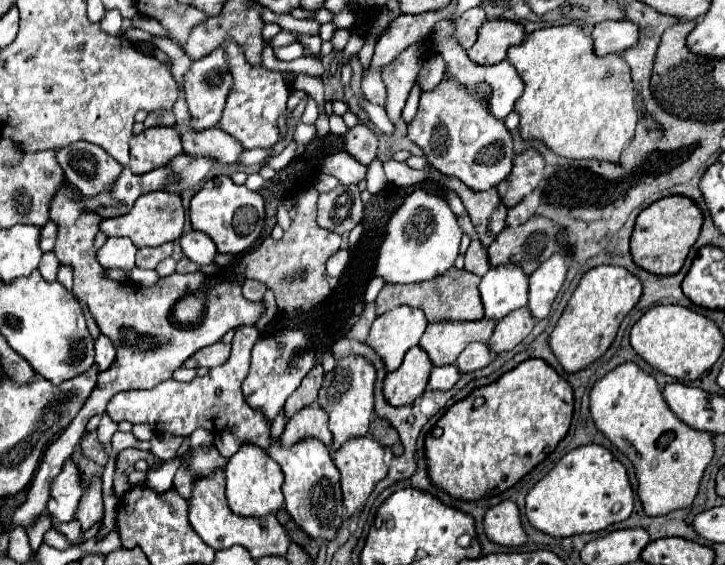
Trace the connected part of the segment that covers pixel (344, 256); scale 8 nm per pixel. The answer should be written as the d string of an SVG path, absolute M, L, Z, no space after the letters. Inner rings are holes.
M348 250L334 252L334 256L330 256L330 260L326 262L326 272L330 276L340 276L342 270L344 270L344 266L346 266L346 262L348 262L348 258L350 258Z

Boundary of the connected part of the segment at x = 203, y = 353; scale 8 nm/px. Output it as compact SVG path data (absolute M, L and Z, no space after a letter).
M218 342L214 346L206 346L198 352L194 352L194 356L190 356L190 360L186 360L186 368L200 368L200 366L206 366L206 368L214 368L214 366L220 366L228 360L230 356L230 344L224 344L224 342Z

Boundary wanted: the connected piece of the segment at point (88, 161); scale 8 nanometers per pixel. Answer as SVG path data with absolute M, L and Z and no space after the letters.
M90 142L70 144L58 150L56 158L66 174L66 180L88 198L110 188L122 170L122 166L108 156L106 150Z

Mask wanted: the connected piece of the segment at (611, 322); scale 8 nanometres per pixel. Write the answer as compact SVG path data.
M596 266L588 270L582 276L578 288L574 290L556 328L548 338L548 346L554 352L560 366L568 374L572 374L584 370L588 364L598 360L616 338L622 318L634 308L634 304L640 300L640 294L642 294L642 284L626 268Z

